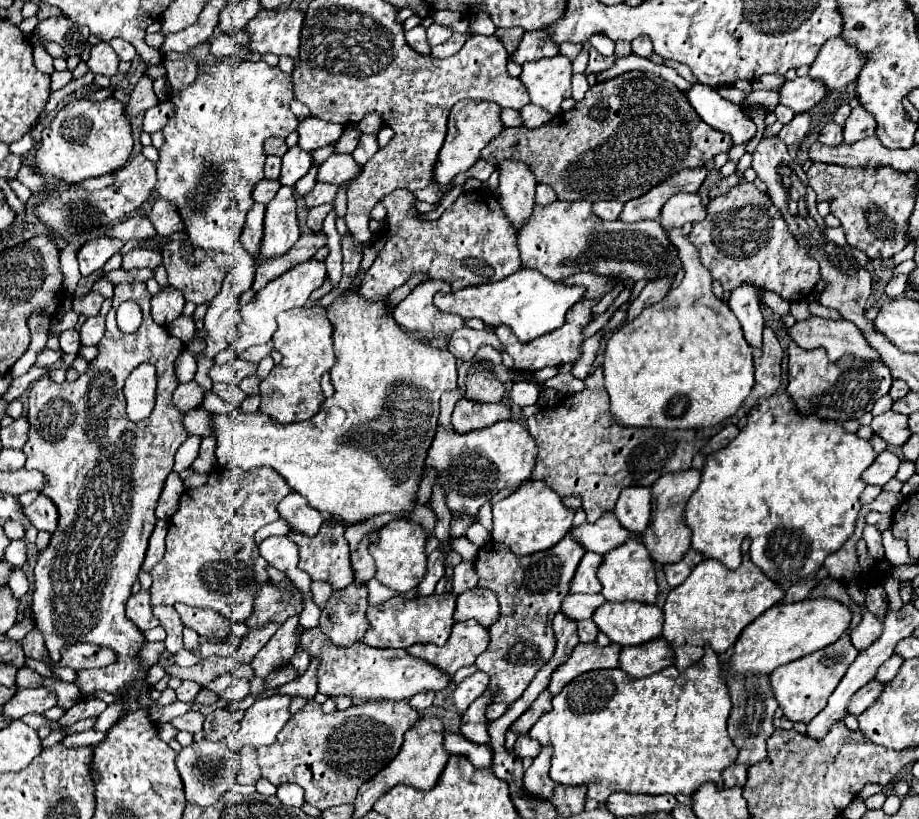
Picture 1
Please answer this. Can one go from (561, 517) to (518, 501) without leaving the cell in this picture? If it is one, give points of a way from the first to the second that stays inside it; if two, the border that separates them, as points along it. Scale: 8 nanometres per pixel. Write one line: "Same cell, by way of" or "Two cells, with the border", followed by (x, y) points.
Same cell, by way of (540, 501)

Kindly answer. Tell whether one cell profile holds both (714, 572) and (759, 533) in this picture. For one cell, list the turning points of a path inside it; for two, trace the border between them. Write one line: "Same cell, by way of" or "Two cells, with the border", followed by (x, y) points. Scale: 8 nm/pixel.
Two cells, with the border (743, 546), (745, 540), (747, 538), (750, 539), (750, 559), (771, 580), (774, 580), (776, 583), (779, 583), (779, 586), (784, 591), (786, 591)

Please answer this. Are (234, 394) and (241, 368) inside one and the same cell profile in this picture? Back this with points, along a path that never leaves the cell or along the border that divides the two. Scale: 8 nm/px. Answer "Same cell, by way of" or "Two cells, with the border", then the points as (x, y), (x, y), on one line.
Two cells, with the border (213, 383), (224, 382), (227, 384), (234, 384), (235, 386), (239, 385)

